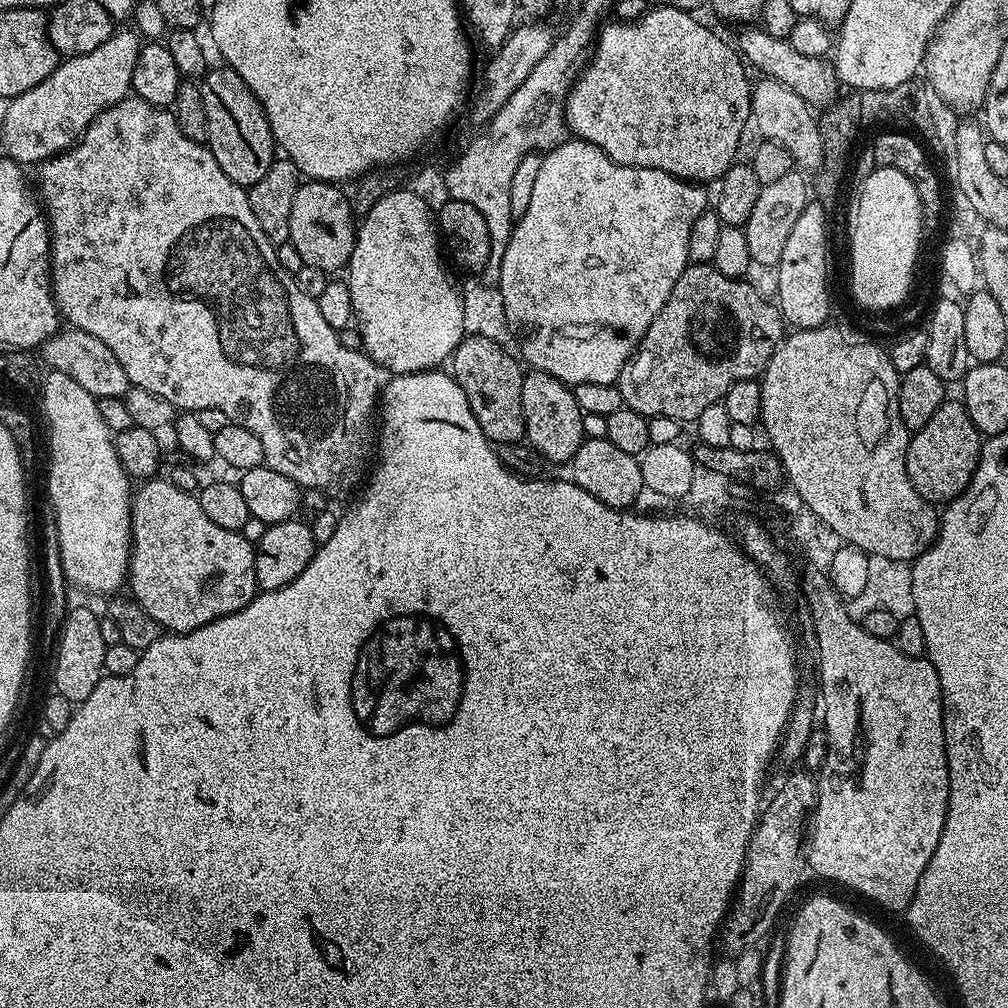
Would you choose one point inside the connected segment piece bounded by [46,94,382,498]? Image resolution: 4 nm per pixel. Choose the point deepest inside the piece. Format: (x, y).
(165, 263)

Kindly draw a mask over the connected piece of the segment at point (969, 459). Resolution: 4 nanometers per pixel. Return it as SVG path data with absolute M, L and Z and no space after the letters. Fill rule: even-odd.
M945 399L926 426L911 433L906 454L906 470L914 490L933 506L947 505L949 500L961 496L972 480L980 461L982 433L970 422L970 414L959 399Z

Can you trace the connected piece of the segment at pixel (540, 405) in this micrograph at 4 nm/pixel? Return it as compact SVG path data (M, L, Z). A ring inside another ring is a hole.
M528 370L522 382L522 410L524 411L524 435L527 443L536 449L545 461L567 465L574 458L586 437L582 430L582 418L572 388L545 372Z

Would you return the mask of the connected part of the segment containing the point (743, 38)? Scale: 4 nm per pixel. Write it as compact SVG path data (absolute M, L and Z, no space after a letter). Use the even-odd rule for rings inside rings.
M744 26L737 32L740 33L734 39L735 47L751 67L753 64L761 72L761 77L782 82L782 86L794 90L794 94L801 96L810 106L827 106L841 95L842 85L837 80L835 67L829 59L798 54L788 40L774 38L760 26Z

